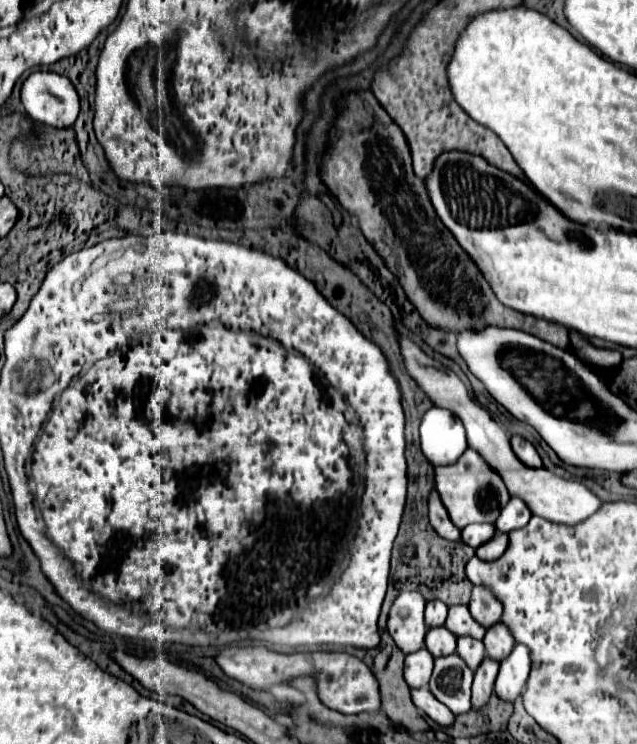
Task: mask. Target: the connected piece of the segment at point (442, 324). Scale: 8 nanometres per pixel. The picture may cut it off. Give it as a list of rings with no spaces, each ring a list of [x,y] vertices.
[[[373,92],[351,94],[341,104],[341,116],[337,120],[337,128],[333,130],[333,146],[323,160],[323,182],[337,196],[341,206],[355,214],[359,220],[359,228],[363,236],[375,246],[379,256],[385,260],[387,268],[397,276],[411,304],[419,310],[421,318],[433,328],[463,332],[463,328],[487,328],[487,326],[505,326],[529,332],[545,342],[557,344],[559,348],[569,348],[569,332],[563,324],[551,324],[549,320],[541,320],[537,316],[529,316],[523,312],[515,312],[505,308],[493,290],[489,288],[485,276],[477,264],[473,264],[471,256],[457,244],[455,236],[437,220],[437,212],[433,212],[433,204],[429,194],[425,192],[425,182],[415,176],[411,166],[411,154],[407,138],[401,128],[389,118],[389,114],[381,108]]]

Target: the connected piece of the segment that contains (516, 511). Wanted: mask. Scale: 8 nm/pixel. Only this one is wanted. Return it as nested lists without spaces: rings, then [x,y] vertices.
[[[511,498],[509,504],[501,510],[501,516],[497,518],[495,526],[499,532],[511,532],[517,528],[523,528],[531,518],[529,508],[521,498]]]

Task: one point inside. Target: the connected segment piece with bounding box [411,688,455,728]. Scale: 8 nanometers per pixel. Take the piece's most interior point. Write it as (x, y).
(422, 698)

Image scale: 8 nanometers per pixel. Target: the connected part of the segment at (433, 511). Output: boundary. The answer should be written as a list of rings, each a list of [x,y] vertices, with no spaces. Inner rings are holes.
[[[433,490],[431,496],[429,496],[429,520],[431,520],[431,526],[435,528],[435,532],[441,538],[451,540],[451,542],[461,540],[461,530],[449,520],[449,514],[445,512],[441,498],[437,496],[437,490]]]

